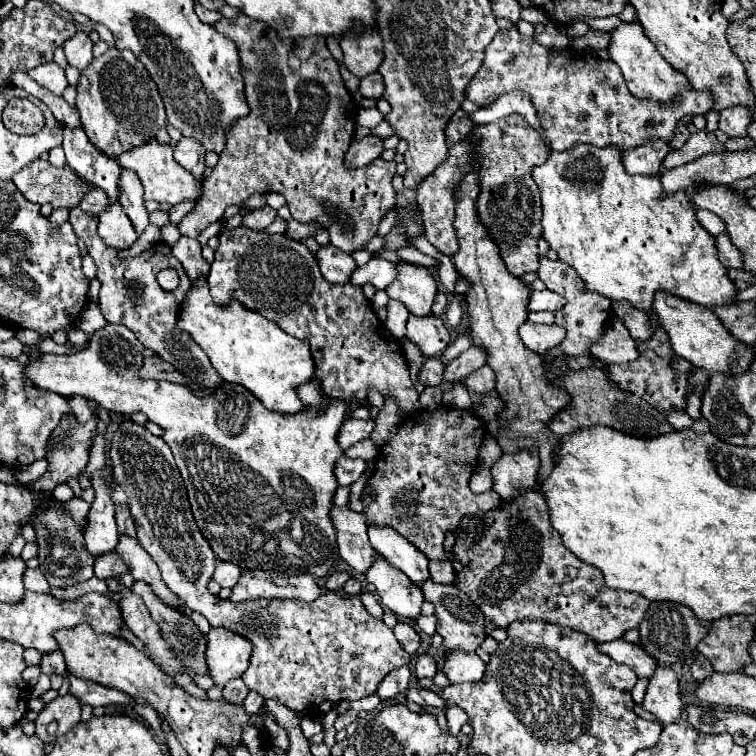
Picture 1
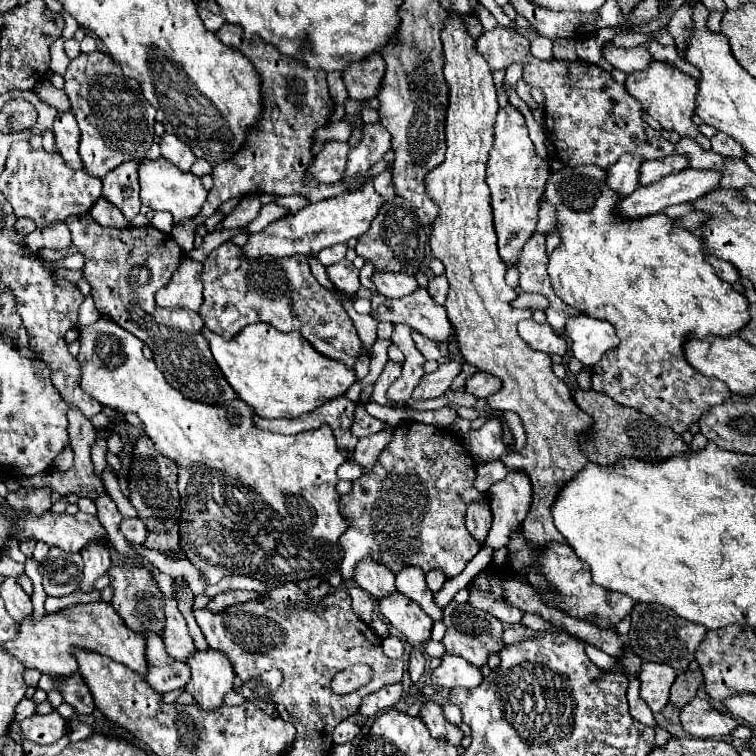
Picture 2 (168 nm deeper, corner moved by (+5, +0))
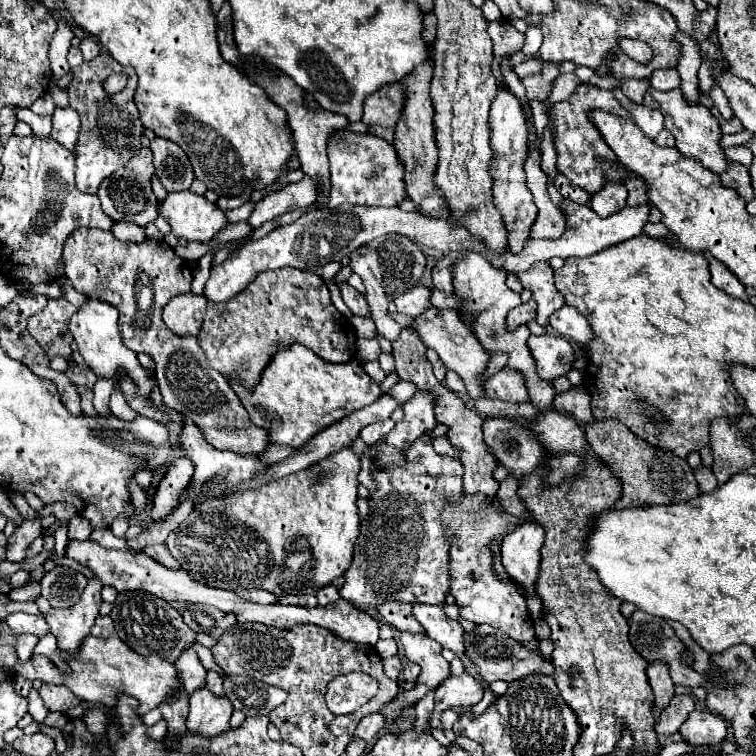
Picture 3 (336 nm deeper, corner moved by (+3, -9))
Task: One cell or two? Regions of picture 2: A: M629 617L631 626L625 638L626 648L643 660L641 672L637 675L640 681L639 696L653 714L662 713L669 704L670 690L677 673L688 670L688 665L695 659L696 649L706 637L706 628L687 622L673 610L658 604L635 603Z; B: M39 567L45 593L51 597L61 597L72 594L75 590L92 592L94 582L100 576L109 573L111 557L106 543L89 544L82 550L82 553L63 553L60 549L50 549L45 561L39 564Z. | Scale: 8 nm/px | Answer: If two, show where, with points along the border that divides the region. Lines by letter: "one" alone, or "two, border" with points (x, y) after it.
A: two, border (643, 662), (656, 661), (667, 663), (677, 672)
B: two, border (81, 553), (82, 576), (78, 582), (78, 589)

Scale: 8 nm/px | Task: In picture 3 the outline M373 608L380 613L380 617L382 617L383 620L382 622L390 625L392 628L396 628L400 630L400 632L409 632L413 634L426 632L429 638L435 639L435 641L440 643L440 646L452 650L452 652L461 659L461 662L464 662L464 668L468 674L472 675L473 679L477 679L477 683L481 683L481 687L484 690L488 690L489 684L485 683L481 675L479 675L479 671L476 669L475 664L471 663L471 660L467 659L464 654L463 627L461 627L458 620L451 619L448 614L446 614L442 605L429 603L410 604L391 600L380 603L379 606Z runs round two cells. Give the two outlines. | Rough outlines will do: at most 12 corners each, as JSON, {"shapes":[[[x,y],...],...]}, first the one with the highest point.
{"shapes":[[[391,600],[373,608],[382,622],[413,634],[424,632],[412,604]],[[413,603],[412,615],[429,638],[452,650],[468,674],[485,683],[464,654],[464,629],[439,604]]]}

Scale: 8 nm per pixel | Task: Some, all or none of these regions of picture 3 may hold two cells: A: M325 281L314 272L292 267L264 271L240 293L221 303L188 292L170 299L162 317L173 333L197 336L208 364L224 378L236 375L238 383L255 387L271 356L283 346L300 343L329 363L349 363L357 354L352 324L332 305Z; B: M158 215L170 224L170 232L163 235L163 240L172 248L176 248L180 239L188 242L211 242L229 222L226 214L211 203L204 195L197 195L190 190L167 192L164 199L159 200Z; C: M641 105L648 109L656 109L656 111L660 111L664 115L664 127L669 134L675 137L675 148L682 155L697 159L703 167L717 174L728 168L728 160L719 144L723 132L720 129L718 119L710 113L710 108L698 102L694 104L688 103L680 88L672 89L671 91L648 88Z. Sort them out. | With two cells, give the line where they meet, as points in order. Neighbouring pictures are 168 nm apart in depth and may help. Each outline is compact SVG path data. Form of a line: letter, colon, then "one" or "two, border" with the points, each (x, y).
A: two, border (207, 300), (203, 318), (197, 336)
B: one
C: one

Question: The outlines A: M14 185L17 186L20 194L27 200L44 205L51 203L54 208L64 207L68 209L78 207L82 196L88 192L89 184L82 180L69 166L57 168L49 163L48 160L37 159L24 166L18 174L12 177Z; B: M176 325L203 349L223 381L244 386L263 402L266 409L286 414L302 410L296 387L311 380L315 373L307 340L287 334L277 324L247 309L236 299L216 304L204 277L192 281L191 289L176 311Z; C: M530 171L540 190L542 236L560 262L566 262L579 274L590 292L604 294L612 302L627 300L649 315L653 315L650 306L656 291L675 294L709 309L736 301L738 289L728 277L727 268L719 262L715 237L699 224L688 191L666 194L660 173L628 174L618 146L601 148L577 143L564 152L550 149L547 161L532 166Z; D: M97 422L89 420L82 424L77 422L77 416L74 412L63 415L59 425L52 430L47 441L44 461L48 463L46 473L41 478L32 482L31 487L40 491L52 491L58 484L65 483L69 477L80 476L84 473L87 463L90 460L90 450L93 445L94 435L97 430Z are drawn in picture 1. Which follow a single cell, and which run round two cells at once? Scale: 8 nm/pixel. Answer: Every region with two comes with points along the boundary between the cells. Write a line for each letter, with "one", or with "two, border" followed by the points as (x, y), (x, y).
A: one
B: one
C: one
D: one

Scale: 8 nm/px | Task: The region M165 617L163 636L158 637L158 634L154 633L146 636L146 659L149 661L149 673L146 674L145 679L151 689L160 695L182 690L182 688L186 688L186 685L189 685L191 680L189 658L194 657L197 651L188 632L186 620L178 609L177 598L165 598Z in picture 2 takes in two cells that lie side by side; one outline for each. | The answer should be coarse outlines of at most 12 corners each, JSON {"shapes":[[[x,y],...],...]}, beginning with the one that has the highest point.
{"shapes":[[[165,598],[162,640],[172,660],[189,663],[197,649],[177,598]],[[146,636],[145,679],[164,695],[189,685],[189,665],[172,660],[162,637]]]}

